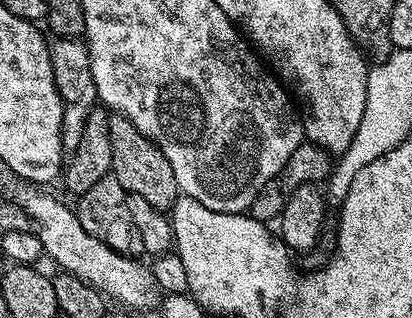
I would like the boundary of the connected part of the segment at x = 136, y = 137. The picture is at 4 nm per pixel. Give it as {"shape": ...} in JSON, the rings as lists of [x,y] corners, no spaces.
{"shape":[[[121,113],[111,114],[108,133],[112,136],[110,169],[126,194],[144,197],[148,205],[152,205],[160,212],[169,212],[180,192],[176,173],[172,173],[172,165],[168,165],[168,157],[164,157],[162,150],[151,139],[144,137],[144,133],[140,133],[140,129],[136,129],[136,125],[132,125],[132,121],[128,121],[128,117]]]}

